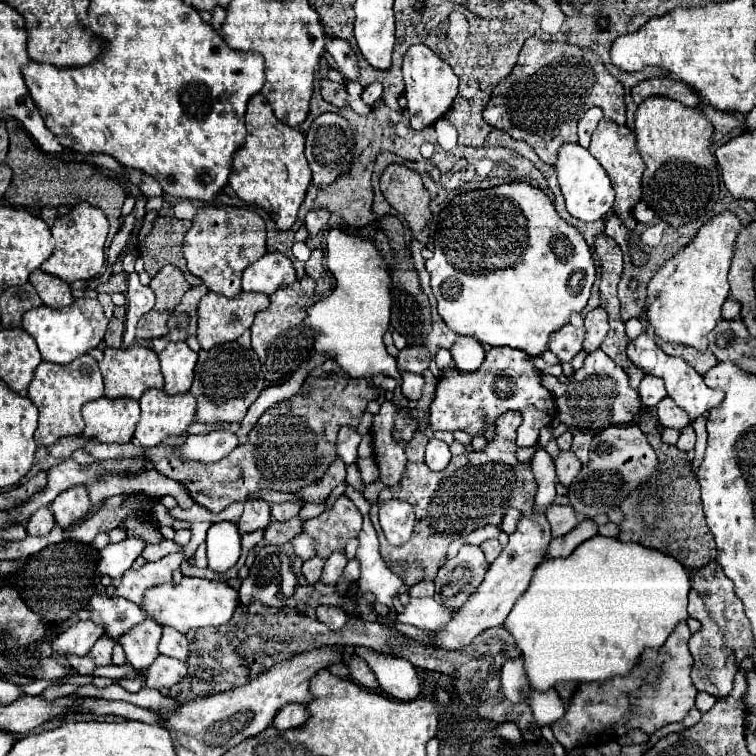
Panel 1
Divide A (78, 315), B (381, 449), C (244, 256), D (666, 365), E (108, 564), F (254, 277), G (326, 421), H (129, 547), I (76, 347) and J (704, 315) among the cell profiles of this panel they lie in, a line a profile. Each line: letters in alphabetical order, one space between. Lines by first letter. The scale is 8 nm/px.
A I
B
C
D
E H
F
G
J

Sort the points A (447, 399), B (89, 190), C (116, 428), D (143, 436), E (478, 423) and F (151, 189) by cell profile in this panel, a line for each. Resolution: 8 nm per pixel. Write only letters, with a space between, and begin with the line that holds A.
A E
B
C
D
F

